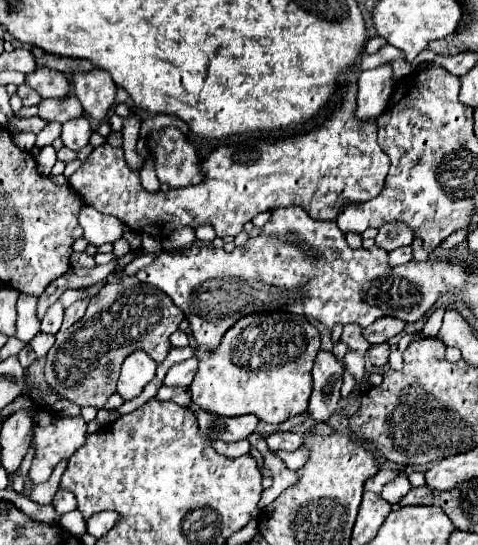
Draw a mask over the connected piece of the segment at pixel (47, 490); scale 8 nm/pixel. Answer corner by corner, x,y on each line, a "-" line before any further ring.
66,460
56,466
56,470
52,472
52,476
50,476
48,482
38,484
36,488
30,488
30,500
36,502
36,504
52,504
52,498
54,498
54,494
58,490
60,476
64,474
64,470
66,470

